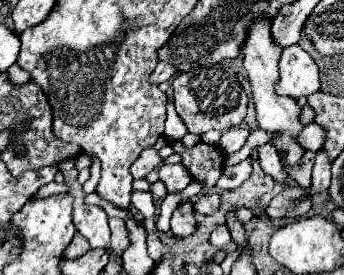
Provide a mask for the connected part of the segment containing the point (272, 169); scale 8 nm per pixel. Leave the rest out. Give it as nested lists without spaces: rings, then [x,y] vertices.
[[[268,142],[264,145],[257,146],[257,156],[259,156],[259,162],[261,162],[261,168],[271,176],[275,178],[279,184],[285,186],[285,178],[287,178],[287,172],[283,172],[283,166],[281,166],[281,160],[277,158],[277,150],[272,143]]]

